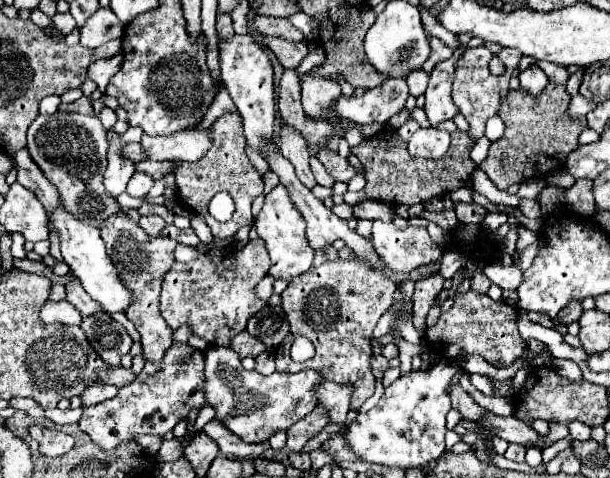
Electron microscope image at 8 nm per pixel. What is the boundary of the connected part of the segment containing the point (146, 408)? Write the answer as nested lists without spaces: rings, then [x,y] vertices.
[[[174,343],[162,361],[148,361],[136,381],[128,387],[122,387],[114,399],[86,407],[78,421],[80,431],[84,431],[104,451],[112,451],[122,441],[138,435],[164,435],[166,431],[172,431],[172,427],[186,417],[192,407],[200,409],[204,405],[202,381],[204,353],[190,349],[186,343]]]

